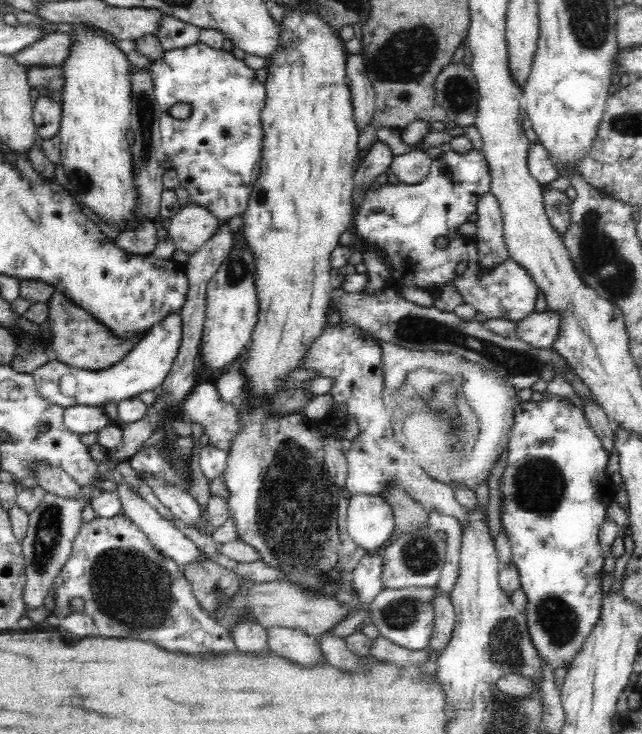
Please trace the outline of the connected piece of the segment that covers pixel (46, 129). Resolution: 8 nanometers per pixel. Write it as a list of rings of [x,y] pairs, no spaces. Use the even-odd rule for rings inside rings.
[[[40,95],[33,104],[33,124],[40,140],[46,140],[59,134],[61,128],[62,107],[54,99]]]

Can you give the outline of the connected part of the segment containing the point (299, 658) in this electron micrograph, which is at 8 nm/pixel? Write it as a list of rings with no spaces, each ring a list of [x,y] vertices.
[[[270,627],[267,635],[272,652],[282,654],[282,658],[290,658],[290,662],[298,662],[300,666],[314,666],[314,662],[324,660],[319,642],[312,635],[280,627]]]

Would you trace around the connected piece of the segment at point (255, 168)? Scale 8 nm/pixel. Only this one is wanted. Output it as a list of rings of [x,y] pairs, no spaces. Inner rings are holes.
[[[200,41],[192,46],[182,49],[174,49],[165,51],[165,53],[156,61],[153,61],[149,67],[151,81],[154,83],[154,94],[157,103],[160,106],[160,131],[162,135],[162,148],[165,156],[172,160],[171,168],[178,175],[179,185],[188,190],[190,205],[202,206],[209,210],[219,221],[226,222],[234,216],[242,216],[247,209],[251,191],[258,180],[261,171],[261,158],[263,149],[263,129],[262,129],[262,109],[266,102],[266,87],[256,79],[255,70],[248,67],[243,60],[234,57],[232,52],[226,52],[224,49],[216,50],[214,47],[208,46]],[[178,102],[190,104],[191,114],[186,120],[175,120],[167,112]]]

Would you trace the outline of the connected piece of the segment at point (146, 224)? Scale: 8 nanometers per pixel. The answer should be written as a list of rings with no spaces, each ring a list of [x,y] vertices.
[[[146,220],[137,229],[120,231],[113,241],[118,248],[130,254],[151,254],[154,244],[158,242],[154,222]]]

